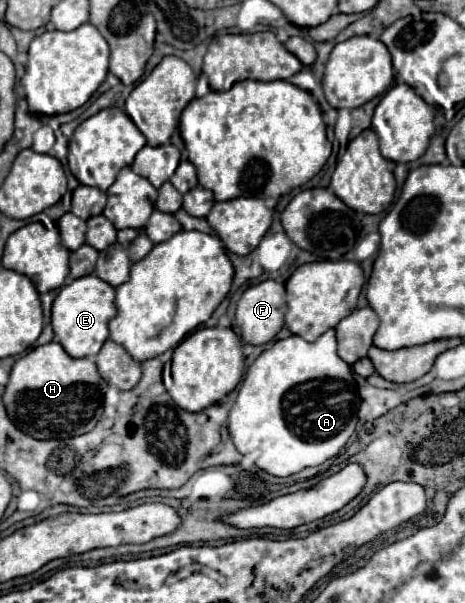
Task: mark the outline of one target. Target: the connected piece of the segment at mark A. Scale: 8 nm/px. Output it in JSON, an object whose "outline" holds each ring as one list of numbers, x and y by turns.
{"outline":[[333,330,325,332,315,342,307,342,301,336,289,336,285,340,277,340,249,366,239,386,237,400,229,412,229,434,241,454,253,456,255,466,271,476,291,476,303,468,319,466,327,458,339,454,355,432,357,402,357,384,351,366,337,356]]}

